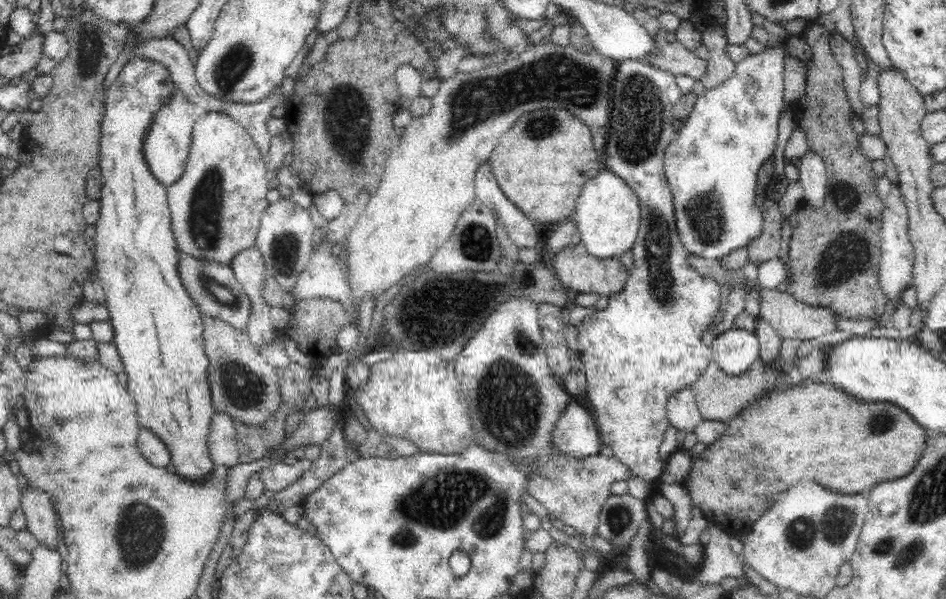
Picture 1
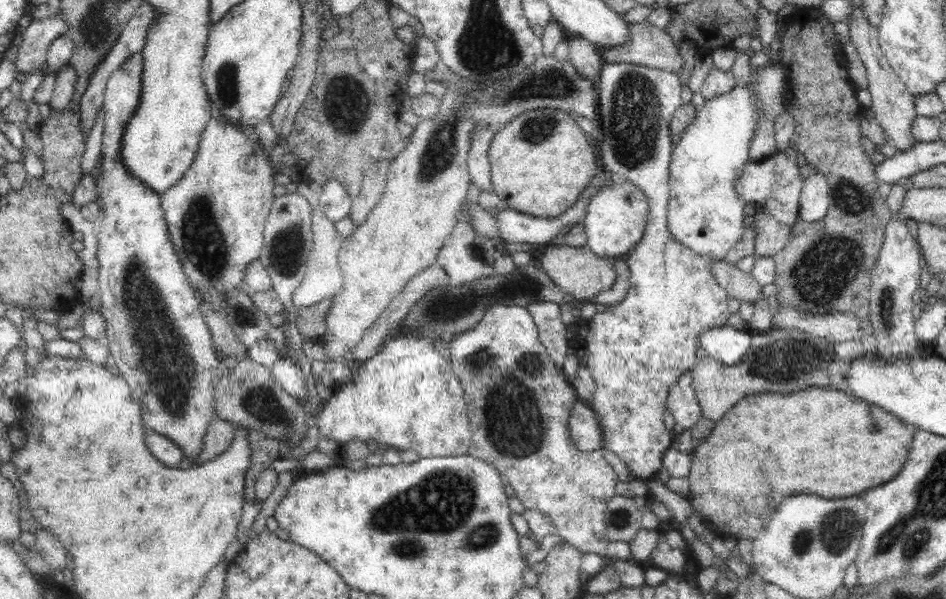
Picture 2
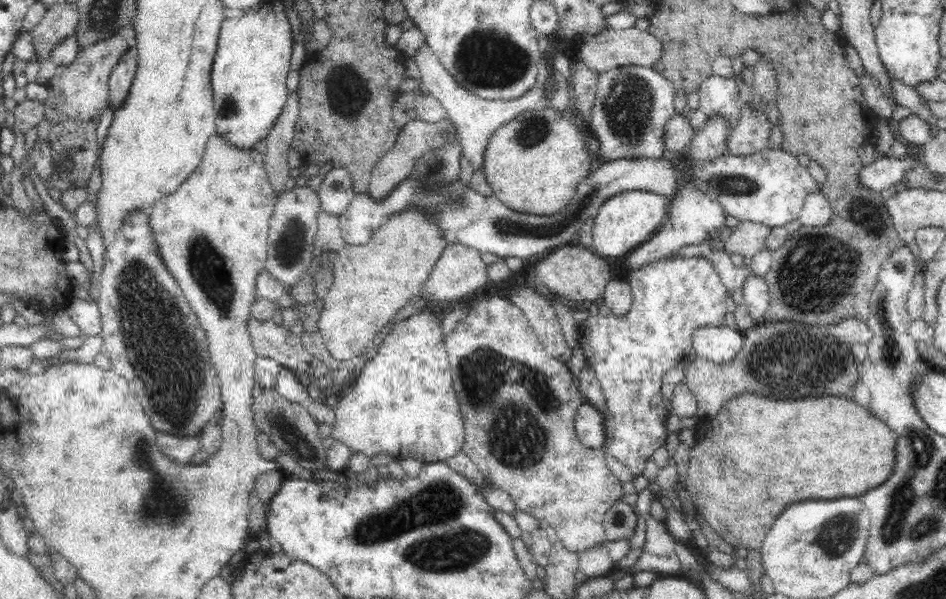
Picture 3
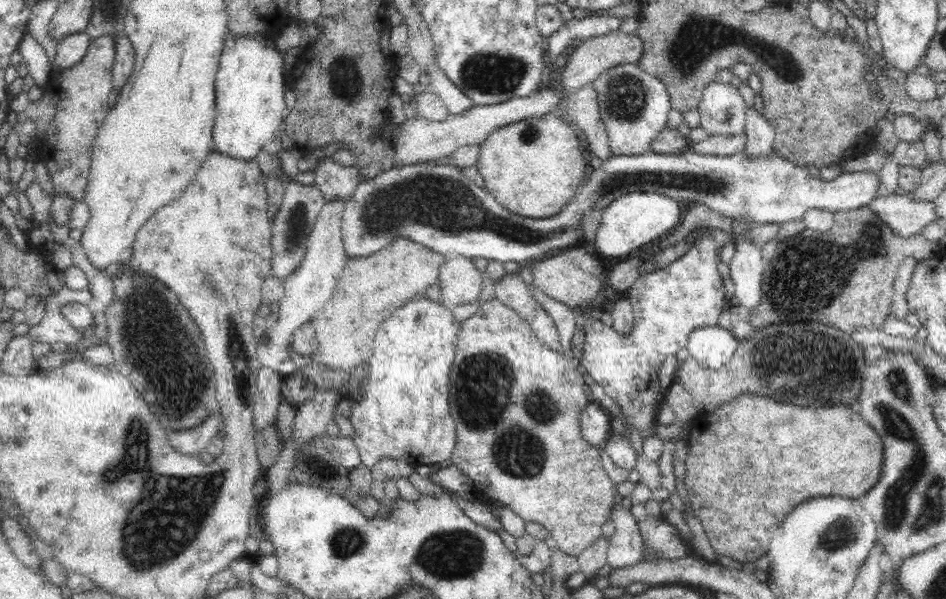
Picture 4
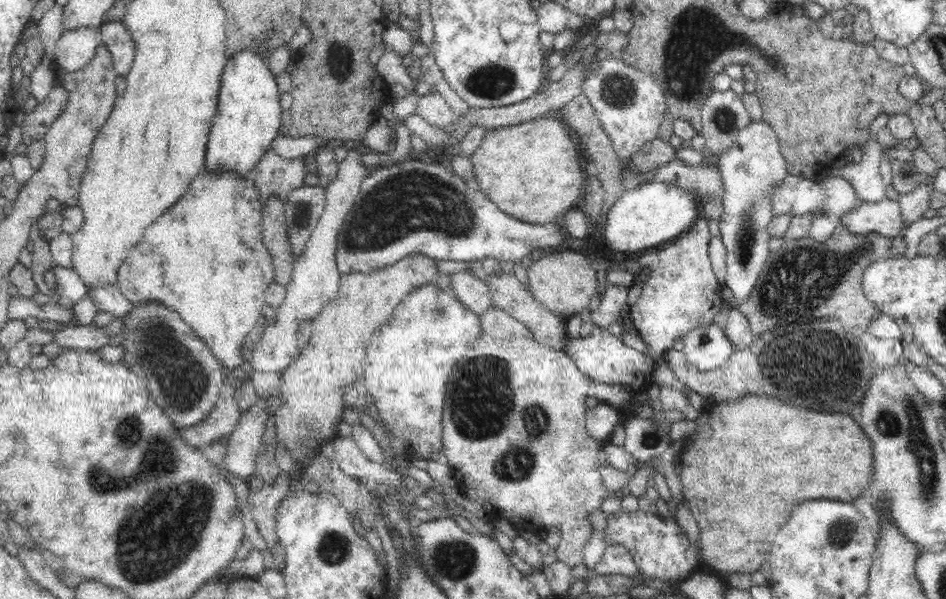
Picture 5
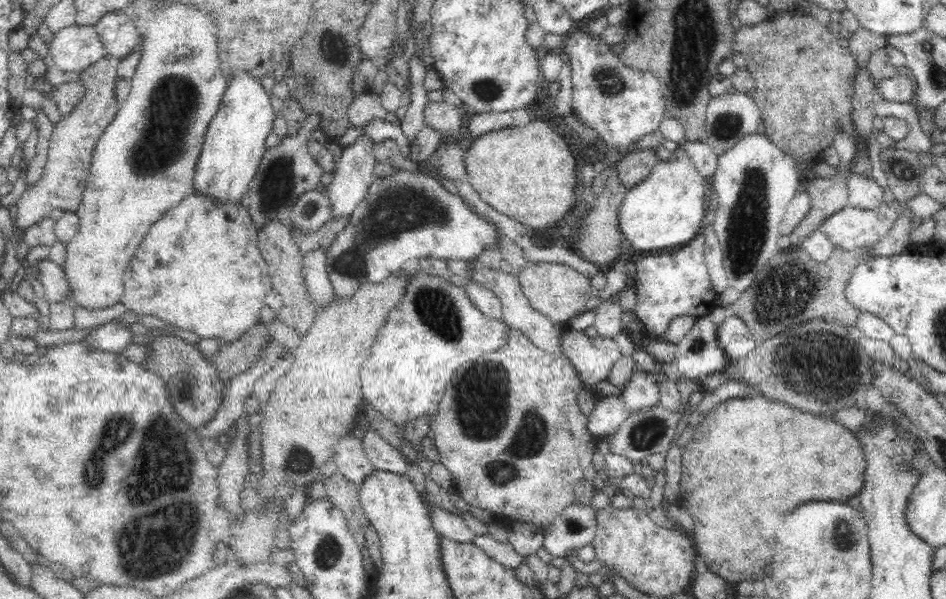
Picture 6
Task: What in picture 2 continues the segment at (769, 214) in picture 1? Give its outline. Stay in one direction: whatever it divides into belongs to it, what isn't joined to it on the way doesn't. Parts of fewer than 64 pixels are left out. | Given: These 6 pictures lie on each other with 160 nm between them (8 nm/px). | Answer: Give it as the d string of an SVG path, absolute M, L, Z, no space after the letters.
M757 211L755 220L755 257L774 257L786 246L792 225L778 223L772 216Z

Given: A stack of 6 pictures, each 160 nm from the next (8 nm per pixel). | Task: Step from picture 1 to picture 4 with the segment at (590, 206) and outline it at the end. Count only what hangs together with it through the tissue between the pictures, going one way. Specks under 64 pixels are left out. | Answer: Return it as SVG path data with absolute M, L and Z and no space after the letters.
M629 192L613 200L605 209L599 224L595 246L599 254L614 258L629 258L650 246L653 240L660 238L673 229L682 218L678 199L658 194L657 192Z

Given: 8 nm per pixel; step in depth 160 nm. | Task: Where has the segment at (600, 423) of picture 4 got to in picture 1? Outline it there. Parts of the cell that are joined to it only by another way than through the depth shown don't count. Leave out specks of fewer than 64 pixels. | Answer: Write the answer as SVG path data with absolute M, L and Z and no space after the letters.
M578 403L566 407L552 431L552 441L562 453L584 459L601 451L601 437L590 410Z

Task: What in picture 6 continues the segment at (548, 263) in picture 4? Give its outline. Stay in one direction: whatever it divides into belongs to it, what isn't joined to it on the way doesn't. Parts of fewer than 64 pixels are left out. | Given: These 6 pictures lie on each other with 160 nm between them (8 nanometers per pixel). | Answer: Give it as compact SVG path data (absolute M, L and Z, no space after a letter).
M527 263L516 274L517 280L534 311L545 316L559 327L562 322L590 310L593 307L595 292L590 279L562 264Z

